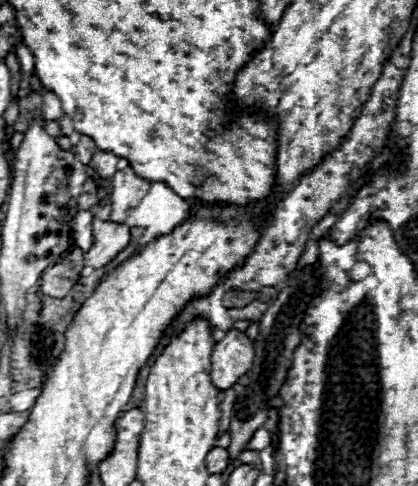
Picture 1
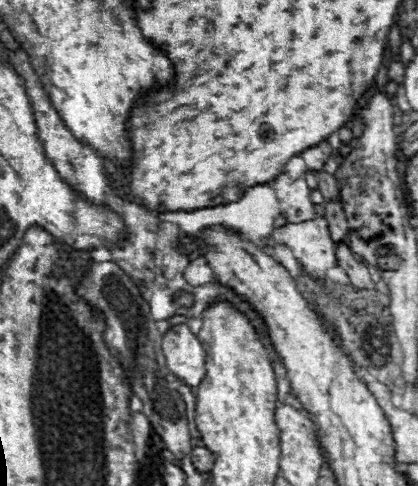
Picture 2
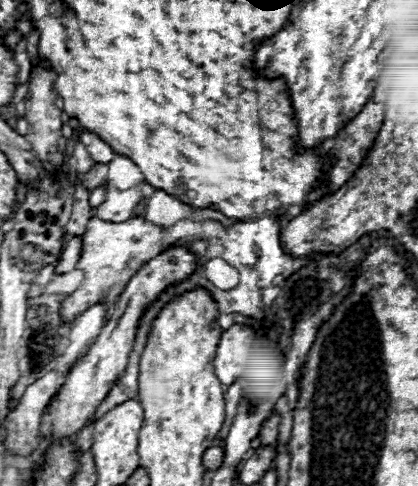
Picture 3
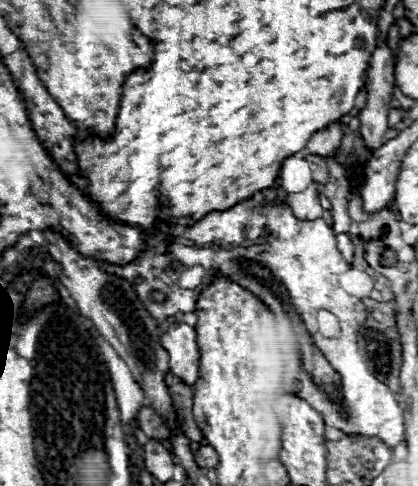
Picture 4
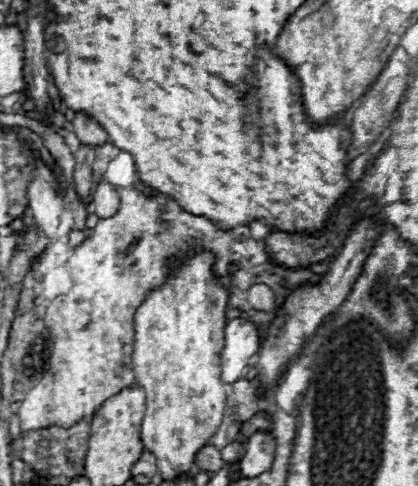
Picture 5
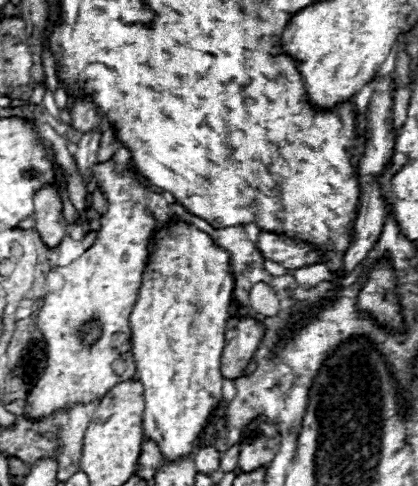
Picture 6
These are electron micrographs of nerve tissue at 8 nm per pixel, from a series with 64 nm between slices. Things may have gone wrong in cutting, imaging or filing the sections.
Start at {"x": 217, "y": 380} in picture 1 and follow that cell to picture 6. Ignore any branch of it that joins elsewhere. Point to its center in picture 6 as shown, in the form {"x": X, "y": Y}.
{"x": 244, "y": 334}

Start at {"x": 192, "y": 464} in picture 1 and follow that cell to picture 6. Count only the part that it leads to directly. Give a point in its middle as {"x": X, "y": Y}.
{"x": 178, "y": 327}

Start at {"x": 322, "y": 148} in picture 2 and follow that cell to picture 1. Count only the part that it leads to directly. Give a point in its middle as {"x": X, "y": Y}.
{"x": 105, "y": 164}

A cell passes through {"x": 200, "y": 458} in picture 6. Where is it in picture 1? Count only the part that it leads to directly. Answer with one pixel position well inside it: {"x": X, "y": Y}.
{"x": 217, "y": 461}

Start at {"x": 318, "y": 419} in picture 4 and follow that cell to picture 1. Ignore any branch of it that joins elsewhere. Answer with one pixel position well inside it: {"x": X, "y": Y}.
{"x": 119, "y": 470}

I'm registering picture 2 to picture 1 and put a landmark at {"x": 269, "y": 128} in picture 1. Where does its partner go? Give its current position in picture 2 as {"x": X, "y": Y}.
{"x": 148, "y": 128}

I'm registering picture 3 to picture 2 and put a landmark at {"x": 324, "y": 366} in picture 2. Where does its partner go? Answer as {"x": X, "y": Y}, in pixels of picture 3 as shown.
{"x": 93, "y": 366}

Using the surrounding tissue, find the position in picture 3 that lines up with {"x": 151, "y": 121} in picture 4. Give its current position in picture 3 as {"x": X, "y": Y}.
{"x": 266, "y": 121}

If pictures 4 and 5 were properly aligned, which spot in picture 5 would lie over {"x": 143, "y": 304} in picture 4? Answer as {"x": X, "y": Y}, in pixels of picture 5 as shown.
{"x": 274, "y": 304}

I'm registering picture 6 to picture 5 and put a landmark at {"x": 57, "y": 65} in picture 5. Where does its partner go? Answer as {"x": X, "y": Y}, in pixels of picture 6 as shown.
{"x": 57, "y": 65}

